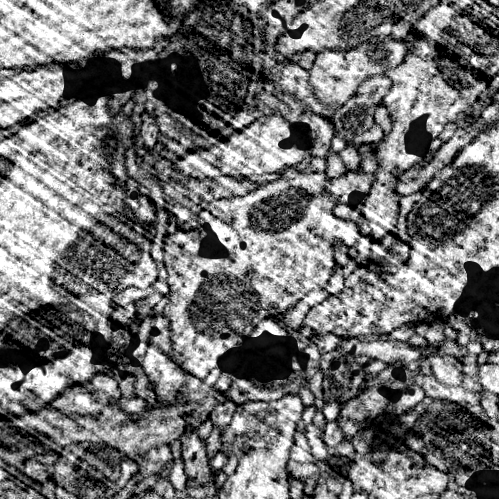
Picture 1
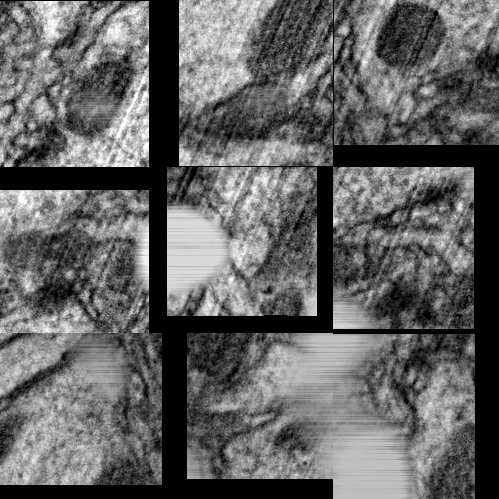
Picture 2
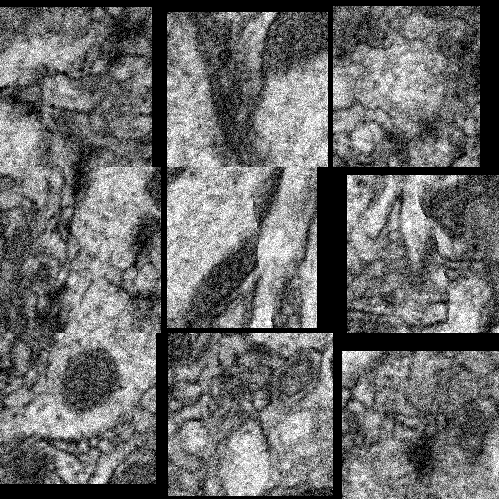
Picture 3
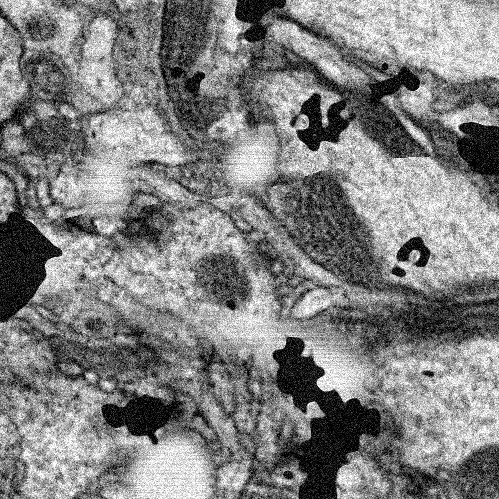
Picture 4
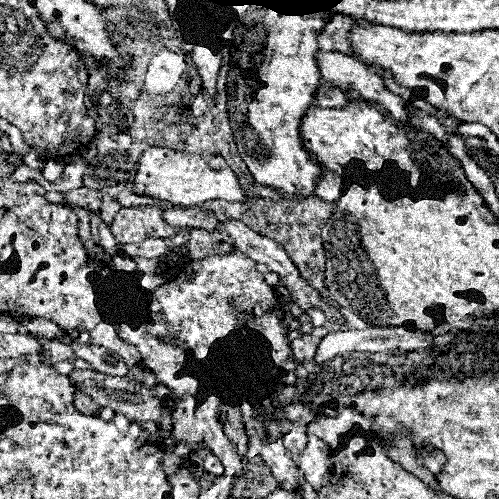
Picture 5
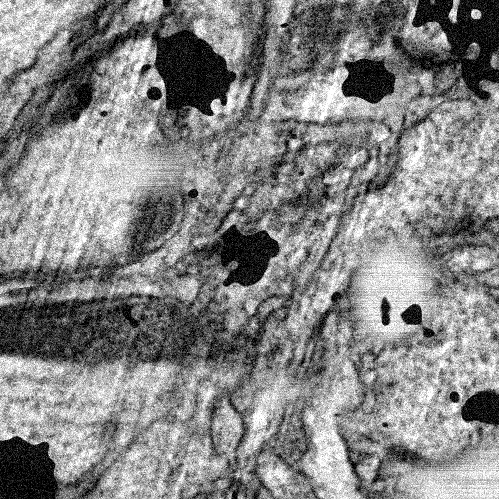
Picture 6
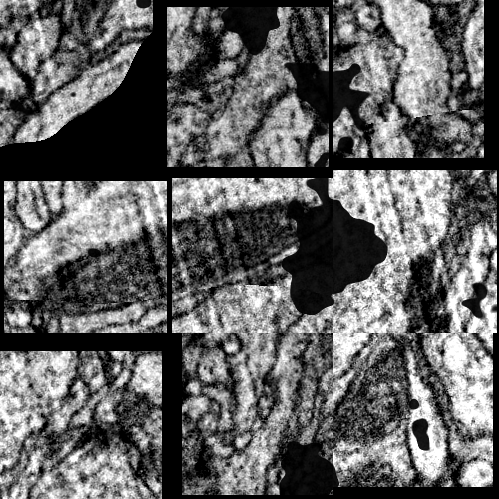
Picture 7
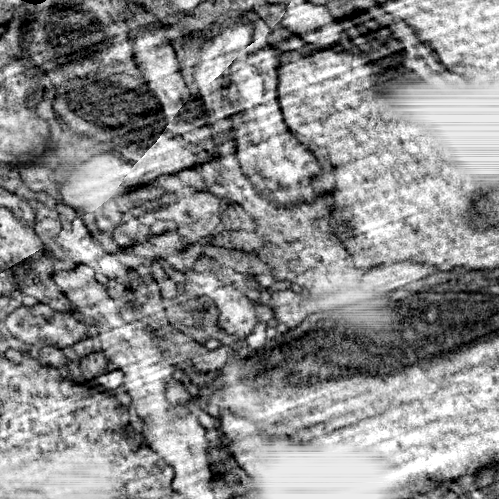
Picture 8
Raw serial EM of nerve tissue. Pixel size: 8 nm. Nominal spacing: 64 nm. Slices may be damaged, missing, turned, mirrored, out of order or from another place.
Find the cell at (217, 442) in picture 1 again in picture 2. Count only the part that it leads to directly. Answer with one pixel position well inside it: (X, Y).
(399, 374)

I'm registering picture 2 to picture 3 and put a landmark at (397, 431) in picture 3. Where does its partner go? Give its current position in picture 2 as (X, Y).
(80, 319)

